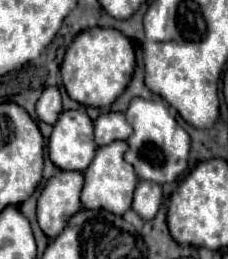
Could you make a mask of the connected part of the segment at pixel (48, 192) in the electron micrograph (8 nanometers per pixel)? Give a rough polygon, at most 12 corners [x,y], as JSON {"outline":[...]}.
{"outline":[[61,170],[37,200],[49,238],[81,208],[83,174]]}

